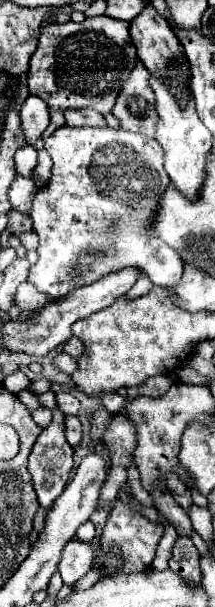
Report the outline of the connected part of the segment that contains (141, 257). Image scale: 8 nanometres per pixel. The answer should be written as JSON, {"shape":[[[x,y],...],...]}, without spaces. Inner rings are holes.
{"shape":[[[62,126],[46,138],[44,148],[54,166],[48,186],[34,196],[30,210],[34,230],[40,236],[40,258],[30,268],[28,276],[40,292],[52,294],[52,298],[64,298],[80,286],[88,286],[110,272],[130,266],[146,272],[154,286],[170,288],[180,282],[180,274],[184,272],[180,256],[162,240],[146,236],[152,212],[158,208],[160,196],[170,182],[162,166],[162,148],[156,140],[122,128]],[[110,220],[118,222],[120,228],[116,250],[112,254],[104,254],[104,258],[96,258],[88,274],[70,278],[68,270],[76,262],[78,252],[88,246],[94,248],[96,242],[100,242],[98,234]]]}

